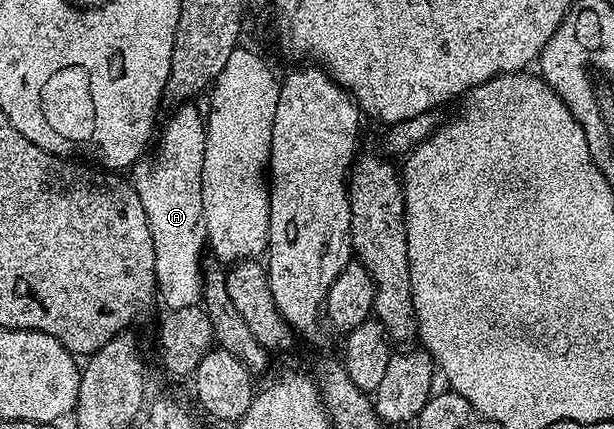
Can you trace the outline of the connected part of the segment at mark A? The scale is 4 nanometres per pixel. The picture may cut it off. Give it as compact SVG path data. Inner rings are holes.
M185 102L179 107L176 107L171 118L168 120L159 142L159 148L155 154L155 158L151 166L145 169L135 181L135 189L138 197L141 198L142 205L145 209L146 218L149 219L150 233L153 234L153 246L154 246L154 274L156 283L156 293L161 304L165 304L165 308L169 310L184 309L185 306L191 306L199 304L202 299L202 269L201 259L205 252L207 244L207 227L204 222L204 200L201 198L201 167L204 165L205 156L205 138L207 137L206 121L204 120L202 111L200 112L195 108L195 104L191 102Z

